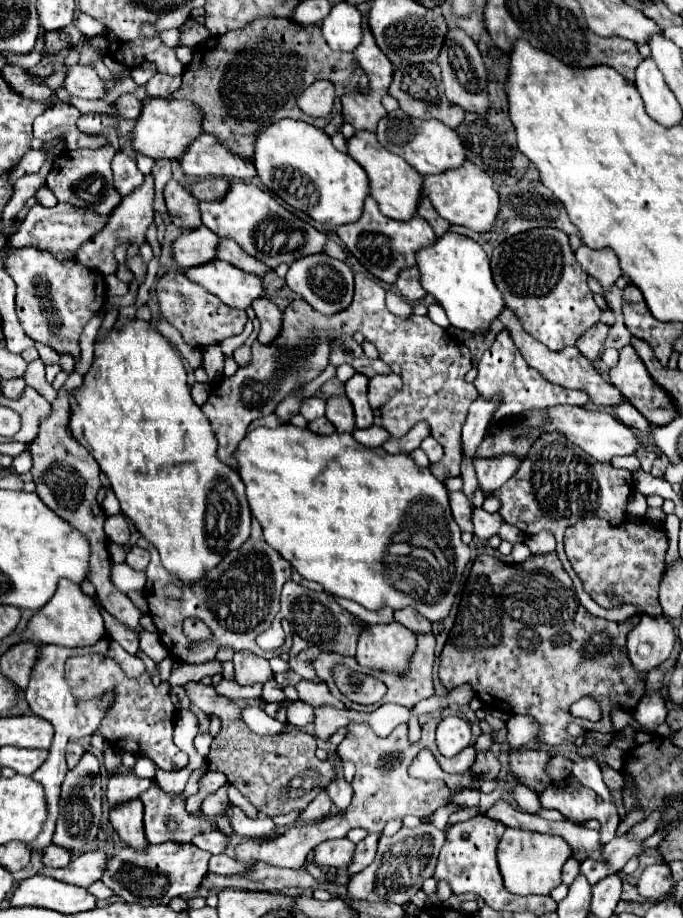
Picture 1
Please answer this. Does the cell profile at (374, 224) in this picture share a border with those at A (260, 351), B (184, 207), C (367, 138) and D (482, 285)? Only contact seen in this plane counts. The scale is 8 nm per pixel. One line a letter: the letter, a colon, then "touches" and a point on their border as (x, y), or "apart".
A: touches (374, 278)
B: apart
C: touches (388, 216)
D: touches (423, 249)

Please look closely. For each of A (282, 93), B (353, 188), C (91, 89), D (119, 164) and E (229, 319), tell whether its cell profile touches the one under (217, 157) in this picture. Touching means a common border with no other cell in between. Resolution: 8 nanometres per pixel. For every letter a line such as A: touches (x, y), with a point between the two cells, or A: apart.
A: touches (227, 146)
B: touches (255, 166)
C: apart
D: apart
E: apart

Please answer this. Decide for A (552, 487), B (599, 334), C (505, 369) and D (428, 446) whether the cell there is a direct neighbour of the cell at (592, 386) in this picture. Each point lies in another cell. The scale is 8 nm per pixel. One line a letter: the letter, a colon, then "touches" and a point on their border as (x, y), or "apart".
A: apart
B: touches (583, 355)
C: touches (539, 372)
D: apart

